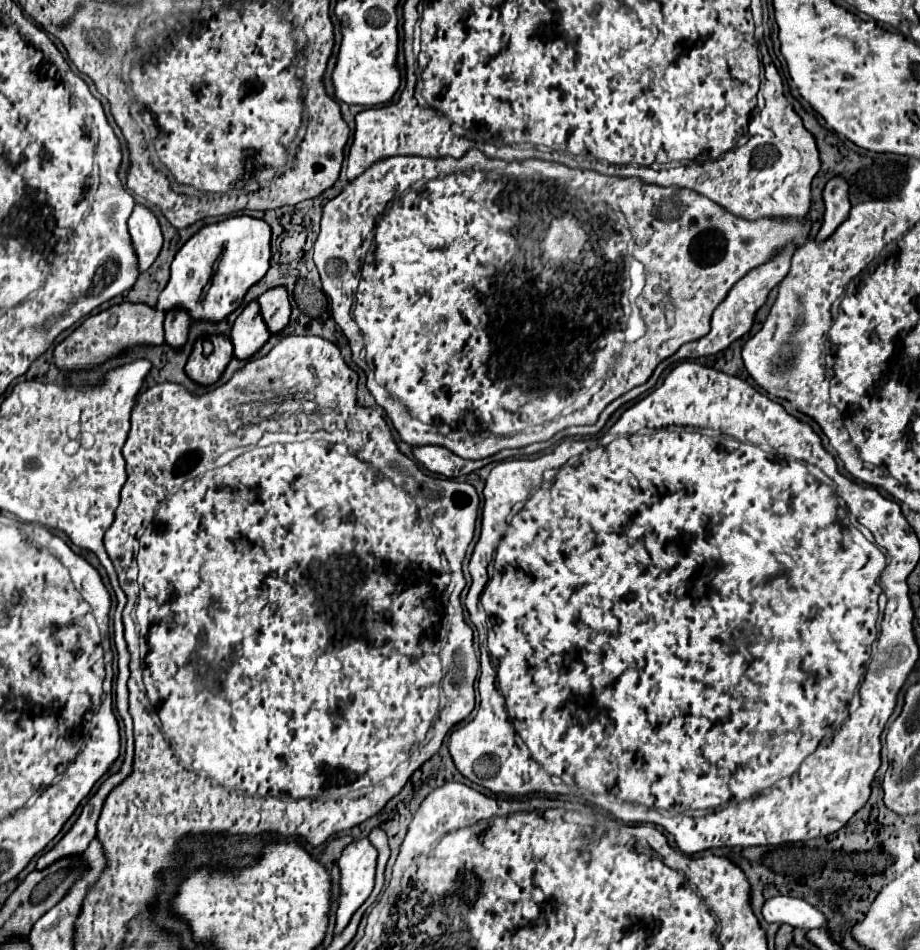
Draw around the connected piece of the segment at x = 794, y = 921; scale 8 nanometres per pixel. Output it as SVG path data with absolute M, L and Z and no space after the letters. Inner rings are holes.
M773 896L763 904L761 910L763 918L767 922L777 922L777 924L789 924L801 930L811 930L819 928L825 924L825 916L811 906L809 902L801 898L791 898L791 896Z

